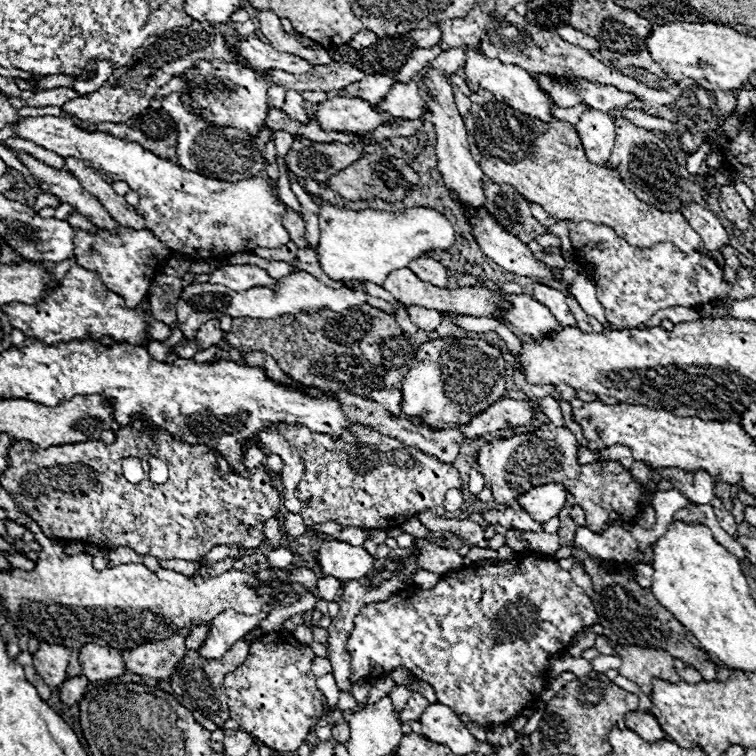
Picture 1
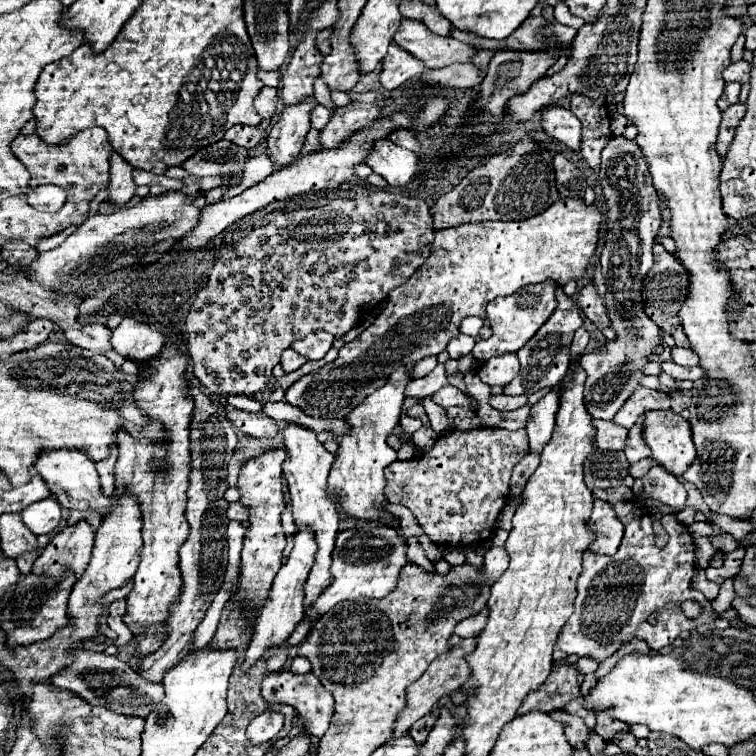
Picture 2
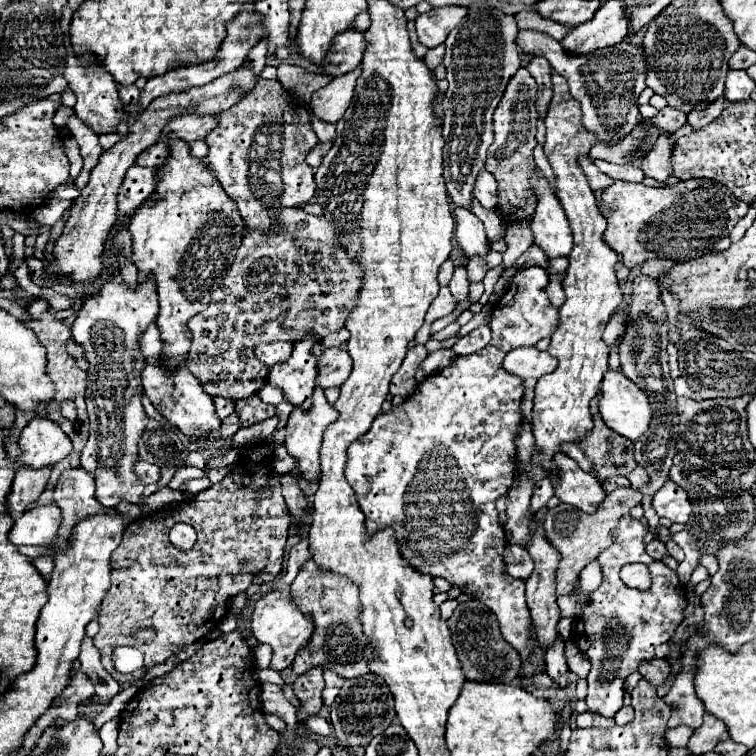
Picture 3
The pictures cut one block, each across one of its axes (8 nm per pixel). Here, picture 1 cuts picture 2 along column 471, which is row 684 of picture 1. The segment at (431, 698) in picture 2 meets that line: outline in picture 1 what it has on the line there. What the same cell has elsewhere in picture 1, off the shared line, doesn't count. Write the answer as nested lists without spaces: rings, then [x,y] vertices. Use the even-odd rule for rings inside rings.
[[[614,646],[618,656],[622,658],[622,666],[618,668],[622,676],[636,682],[644,694],[652,692],[652,680],[680,682],[680,676],[674,668],[674,658],[664,650],[642,648],[642,646]]]

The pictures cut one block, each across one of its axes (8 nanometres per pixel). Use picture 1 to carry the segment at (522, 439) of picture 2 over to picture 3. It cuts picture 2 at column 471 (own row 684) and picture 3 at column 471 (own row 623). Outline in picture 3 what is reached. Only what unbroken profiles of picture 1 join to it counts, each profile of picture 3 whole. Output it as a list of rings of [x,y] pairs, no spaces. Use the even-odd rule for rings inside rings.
[[[520,268],[492,312],[490,344],[470,356],[458,356],[448,368],[430,374],[402,406],[392,408],[388,414],[378,414],[370,430],[350,444],[346,464],[346,480],[356,490],[360,510],[366,516],[368,536],[382,530],[382,524],[374,516],[388,516],[388,528],[392,528],[396,540],[400,540],[402,558],[420,574],[430,574],[432,578],[440,576],[452,586],[458,586],[464,594],[486,604],[496,614],[504,640],[520,652],[522,660],[526,660],[526,652],[530,652],[530,612],[524,600],[524,580],[516,580],[506,572],[502,556],[506,552],[506,536],[504,526],[498,522],[494,502],[504,496],[514,482],[518,466],[514,440],[522,422],[520,400],[524,386],[520,378],[502,368],[502,360],[510,350],[534,346],[554,332],[558,310],[546,296],[548,282],[544,268]]]

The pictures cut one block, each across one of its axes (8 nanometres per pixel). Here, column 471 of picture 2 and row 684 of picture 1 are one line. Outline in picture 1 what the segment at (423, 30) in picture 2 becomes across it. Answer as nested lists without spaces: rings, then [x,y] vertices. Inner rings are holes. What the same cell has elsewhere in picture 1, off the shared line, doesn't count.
[[[42,642],[34,652],[34,668],[50,688],[56,688],[66,680],[68,658],[70,658],[68,648]]]

